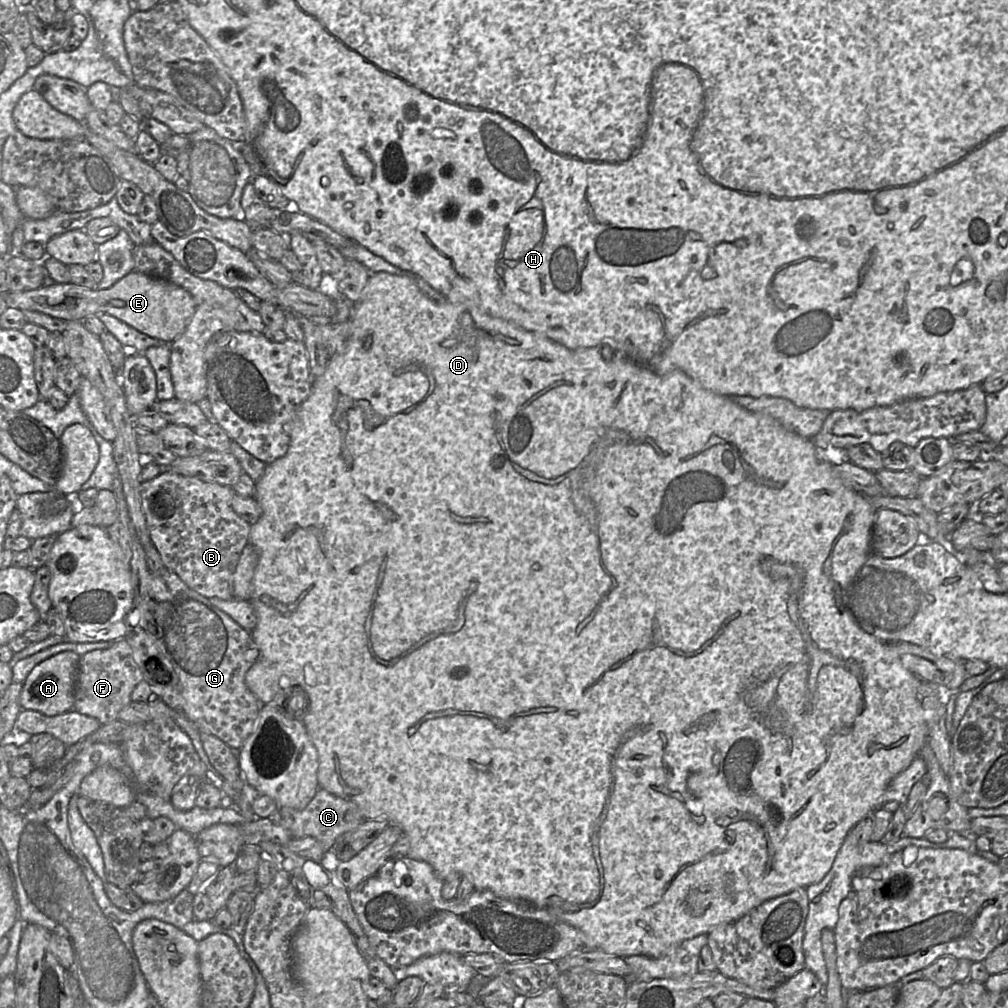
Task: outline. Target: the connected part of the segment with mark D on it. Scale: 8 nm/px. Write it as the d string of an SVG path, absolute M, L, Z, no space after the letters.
M376 272L376 273L370 273L370 276L369 276L369 279L368 279L368 282L367 282L367 284L366 284L366 286L365 286L365 288L364 288L364 290L363 290L363 291L362 291L362 295L361 295L361 298L360 298L360 300L359 300L359 301L358 301L358 302L356 302L356 303L355 303L355 307L354 307L354 310L353 310L353 315L352 315L352 317L351 317L351 320L352 320L352 323L351 323L351 333L350 333L350 335L349 335L349 337L348 337L348 339L347 339L347 340L346 340L346 342L345 342L345 344L344 344L344 346L343 346L343 348L342 348L342 349L341 349L341 350L340 350L340 351L339 351L339 352L338 352L338 353L336 353L336 354L335 354L335 355L333 355L333 356L332 356L332 357L330 357L330 358L329 358L329 360L328 360L328 363L327 363L327 367L326 367L326 370L325 370L325 372L324 372L324 374L323 374L323 375L321 375L321 376L319 376L319 377L317 377L317 378L315 378L315 379L312 379L312 384L311 384L311 392L310 392L310 395L309 395L309 396L308 396L308 398L307 398L307 399L306 399L306 400L305 400L305 401L304 401L304 402L303 402L303 404L302 404L302 405L301 405L301 406L300 406L300 408L299 408L299 410L298 410L298 412L297 412L297 414L296 414L296 415L295 415L295 417L294 417L294 419L293 419L293 420L292 420L292 422L291 422L291 425L290 425L290 427L289 427L289 435L290 435L290 445L289 445L289 449L288 449L288 451L287 451L287 453L286 453L286 454L285 454L285 455L284 455L284 456L283 456L283 457L281 457L281 458L279 458L279 459L277 459L277 460L276 460L276 461L274 461L274 462L272 462L272 463L269 463L269 464L267 464L267 465L266 465L266 469L265 469L265 472L264 472L264 474L263 474L263 476L262 476L262 477L261 477L261 478L260 478L260 480L259 480L259 481L257 481L257 482L256 482L256 489L255 489L255 495L254 495L254 498L255 498L255 499L256 499L256 500L257 500L257 502L258 502L258 503L259 503L259 505L260 505L260 507L261 507L261 509L262 509L262 514L261 514L261 516L260 516L260 518L259 518L259 520L258 520L258 521L257 521L257 522L256 522L256 523L255 523L255 524L253 524L253 525L251 525L251 528L250 528L250 534L249 534L249 543L250 543L250 544L252 544L252 545L253 545L253 546L254 546L254 547L255 547L255 548L256 548L256 549L257 549L257 551L258 551L258 554L259 554L259 560L258 560L258 564L257 564L257 567L256 567L256 569L255 569L255 572L254 572L254 577L253 577L253 590L252 590L252 596L251 596L251 598L250 598L250 600L249 600L249 601L250 601L250 603L251 603L251 605L252 605L252 607L253 607L253 608L254 608L254 610L255 610L255 613L256 613L256 616L257 616L257 624L256 624L256 627L255 627L255 628L254 628L254 630L253 630L253 631L252 631L252 632L251 632L251 634L252 634L252 637L253 637L253 640L254 640L254 642L255 642L255 644L256 644L256 646L257 646L257 648L258 648L258 651L259 651L259 657L258 657L258 660L257 660L257 661L256 661L256 662L255 662L255 663L254 663L254 664L253 664L253 666L252 666L252 667L251 667L251 668L250 668L250 669L249 669L249 670L248 670L248 671L247 671L247 673L246 673L246 675L245 675L245 683L246 683L246 685L247 685L247 687L248 687L248 689L249 689L249 690L250 690L250 691L251 691L251 692L252 692L252 693L253 693L253 694L254 694L254 695L255 695L255 696L256 696L256 697L257 697L257 699L258 699L258 700L259 700L259 702L260 702L260 703L261 703L261 706L262 706L262 705L265 705L265 704L269 704L269 703L272 703L272 701L273 701L273 700L274 700L274 699L275 699L275 697L276 697L276 696L277 696L277 695L278 695L278 694L279 694L279 693L280 693L280 692L288 692L288 693L290 693L290 692L291 692L291 693L296 693L296 694L299 694L299 695L300 695L300 696L301 696L301 698L302 698L302 699L301 699L301 701L300 701L300 703L299 703L299 705L298 705L298 706L299 706L299 710L298 710L298 711L293 711L293 709L292 709L292 707L293 707L293 705L291 705L291 706L290 706L290 707L288 707L288 706L287 706L287 705L286 705L286 701L285 701L285 704L279 704L279 705L280 705L280 707L281 707L281 708L282 708L282 709L283 709L283 710L284 710L284 712L285 712L285 714L286 714L286 715L287 715L287 716L289 716L289 717L294 717L294 718L296 718L296 715L297 715L297 716L298 716L298 715L299 715L299 712L300 712L300 711L301 711L301 709L300 709L300 707L301 707L301 703L304 703L304 705L306 705L306 704L307 704L307 705L308 705L308 707L307 707L307 709L304 709L304 713L303 713L303 715L302 715L302 717L298 717L298 718L300 718L300 719L301 719L301 720L302 720L302 721L303 721L303 723L304 723L304 725L305 725L305 727L306 727L306 729L307 729L307 732L308 732L308 735L309 735L309 737L310 737L310 738L311 738L311 740L312 740L312 742L313 742L313 744L314 744L314 745L315 745L315 747L316 747L316 749L317 749L317 753L318 753L318 760L319 760L319 768L318 768L318 785L319 785L319 788L323 788L323 789L325 789L325 790L327 790L327 791L329 791L329 792L330 792L330 793L332 793L332 794L334 794L334 795L335 795L335 796L338 796L338 797L340 797L340 798L343 798L343 799L346 799L346 800L349 800L349 801L351 801L351 802L353 802L353 803L355 803L355 804L356 804L356 805L357 805L357 806L358 806L358 808L359 808L359 810L360 810L360 812L361 812L361 814L362 814L362 816L363 816L363 817L364 817L364 820L367 820L367 819L387 819L387 820L388 820L388 821L390 821L390 823L391 823L391 824L395 824L395 825L398 825L398 826L399 826L399 827L400 827L400 828L401 828L401 829L402 829L402 832L403 832L403 834L407 834L407 836L409 836L409 838L410 838L410 843L411 843L411 846L410 846L410 850L409 850L409 852L408 852L408 855L407 855L407 856L406 856L406 857L407 857L407 858L412 858L412 859L416 859L416 860L422 860L422 861L425 861L425 862L427 862L427 863L429 863L429 864L430 864L430 865L431 865L431 866L432 866L432 867L433 867L433 869L434 869L434 870L435 870L435 872L436 872L436 874L437 874L437 875L438 875L438 876L439 876L439 877L440 877L440 878L441 878L441 879L442 879L442 880L444 880L444 879L445 879L445 878L446 878L446 877L447 877L447 876L448 876L448 875L449 875L449 874L451 874L451 873L459 873L459 874L461 874L461 875L463 875L463 876L466 876L466 877L468 877L468 878L469 878L469 879L470 879L470 881L471 881L471 882L472 882L472 883L473 883L473 886L474 886L474 888L475 888L475 890L490 890L490 891L492 891L492 892L493 892L493 893L495 893L495 894L496 894L496 895L498 895L498 896L500 896L500 897L503 897L503 898L506 898L506 899L512 899L512 900L521 900L521 901L524 901L524 902L528 902L528 903L531 903L531 904L533 904L533 905L534 905L534 906L536 906L536 907L538 907L538 908L542 908L542 909L546 909L546 910L547 910L547 911L548 911L548 912L550 912L550 913L551 913L551 914L552 914L552 915L554 915L554 916L555 916L555 917L557 917L557 918L558 918L558 919L560 919L560 920L562 920L562 921L564 921L564 922L566 922L566 923L568 923L568 924L570 924L570 925L572 925L572 926L574 926L574 927L575 927L575 928L577 928L577 929L578 929L578 930L579 930L579 931L580 931L580 932L581 932L581 934L582 934L582 935L583 935L583 936L584 936L584 939L585 939L585 948L593 948L593 949L598 949L598 950L601 950L601 951L602 951L602 952L604 952L604 953L607 953L607 954L613 954L613 955L615 955L615 956L620 956L620 957L627 957L627 956L633 956L633 955L643 955L643 956L647 956L647 957L651 957L651 958L659 958L659 957L661 957L661 956L662 956L662 955L663 955L663 954L664 954L664 953L665 953L665 952L666 952L666 951L667 951L667 950L669 950L669 949L670 949L670 948L671 948L671 947L672 947L672 946L673 946L673 945L675 945L675 944L677 944L677 943L679 943L679 942L681 942L681 941L684 941L684 940L686 940L686 939L691 939L691 938L694 938L694 937L696 937L696 936L698 936L698 935L700 935L700 934L708 934L708 933L709 933L709 932L710 932L710 931L711 931L711 930L713 930L713 929L714 929L714 928L716 928L716 927L718 927L718 926L720 926L720 925L723 925L723 924L726 924L726 923L730 923L730 922L733 922L733 921L736 921L736 920L738 920L738 919L740 919L740 918L741 918L741 917L743 917L743 916L744 916L744 915L746 915L746 914L747 914L747 913L748 913L748 912L750 912L750 911L751 911L751 910L752 910L752 909L754 909L754 908L755 908L755 907L757 907L757 906L759 906L759 905L760 905L760 904L762 904L762 903L763 903L763 902L765 902L765 901L767 901L767 900L769 900L769 899L772 899L772 898L775 898L775 897L778 897L778 896L781 896L781 895L784 895L784 894L787 894L787 893L789 893L789 892L791 892L791 891L793 891L793 890L795 890L795 889L796 889L796 888L801 888L801 887L808 887L808 886L809 886L809 885L811 885L811 884L814 884L814 883L818 883L818 882L819 882L819 881L821 881L821 880L822 880L822 879L823 879L823 878L824 878L824 877L825 877L825 876L826 876L826 874L827 874L827 873L828 873L828 872L829 872L829 870L830 870L830 869L831 869L831 867L832 867L832 864L833 864L833 862L834 862L834 860L835 860L835 858L836 858L836 855L837 855L837 853L838 853L838 851L839 851L839 850L840 850L840 848L841 848L841 846L842 846L842 844L843 844L843 842L844 842L844 840L845 840L845 838L846 838L846 836L847 836L847 835L848 835L848 833L849 833L849 832L850 832L850 831L851 831L851 829L852 829L852 828L853 828L853 827L854 827L854 826L855 826L855 825L856 825L856 824L857 824L857 823L858 823L858 822L860 822L860 821L861 821L861 820L862 820L862 819L864 819L864 818L865 818L865 817L866 817L866 816L868 816L868 815L869 815L869 814L871 814L871 813L872 813L872 812L873 812L873 811L874 811L874 810L875 810L875 809L876 809L876 808L878 808L878 806L879 806L879 799L880 799L880 798L881 798L881 796L882 796L882 795L883 795L883 793L884 793L884 792L885 792L885 790L886 790L886 788L887 788L887 786L888 786L888 784L889 784L889 783L890 783L890 781L891 781L891 780L892 780L892 779L893 779L893 778L894 778L894 777L896 777L896 776L897 776L897 775L898 775L898 774L899 774L899 773L901 773L901 772L902 772L902 771L904 771L904 770L905 770L905 769L906 769L906 768L907 768L907 767L909 767L909 766L910 766L910 764L911 764L911 763L912 763L912 761L913 761L913 760L914 760L914 759L915 759L915 758L916 758L916 757L917 757L917 756L919 756L919 752L920 752L920 750L921 750L921 749L922 749L922 747L923 747L923 746L924 746L924 745L925 745L925 744L927 744L927 740L928 740L928 727L927 727L927 724L926 724L926 721L925 721L925 713L924 713L924 709L923 709L923 707L922 707L922 705L921 705L921 703L920 703L920 701L919 701L919 700L918 700L918 698L917 698L917 692L918 692L918 687L919 687L919 685L920 685L920 683L921 683L921 679L919 679L919 678L918 678L918 677L917 677L917 676L915 676L915 675L914 675L914 674L913 674L913 673L912 673L912 672L910 672L910 671L909 671L909 670L907 670L907 669L905 669L905 668L904 668L904 667L903 667L903 665L902 665L902 663L901 663L901 661L900 661L900 659L899 659L899 657L898 657L898 655L897 655L897 654L896 654L896 653L895 653L895 651L894 651L894 650L893 650L893 649L892 649L892 647L891 647L891 644L892 644L892 643L895 643L895 642L890 642L890 641L886 641L886 640L882 640L882 639L881 639L881 638L879 638L879 637L877 637L877 636L876 636L876 635L874 635L874 634L872 634L872 633L870 633L870 632L868 632L868 631L866 631L866 630L865 630L865 629L864 629L864 628L863 628L863 627L862 627L862 626L861 626L861 625L860 625L860 623L859 623L859 622L858 622L858 620L857 620L857 618L856 618L856 616L855 616L855 614L854 614L854 612L853 612L853 611L852 611L852 609L851 609L851 608L850 608L850 606L849 606L849 605L848 605L848 602L847 602L847 591L848 591L848 588L849 588L849 587L850 587L850 586L849 586L849 583L850 583L850 580L854 580L854 578L856 578L856 576L857 576L857 574L858 574L858 573L859 573L859 571L860 571L860 569L861 569L861 568L862 568L862 566L863 566L863 565L864 565L864 563L865 563L865 562L866 562L866 560L867 560L867 558L868 558L868 557L869 557L869 556L870 556L870 555L871 555L871 554L873 554L873 553L872 553L872 552L871 552L871 538L872 538L872 528L873 528L873 525L874 525L874 521L875 521L875 517L876 517L876 512L877 512L877 509L875 509L875 508L874 508L874 507L873 507L873 506L872 506L872 505L871 505L871 503L870 503L870 502L869 502L869 500L868 500L868 499L867 499L867 497L865 497L865 496L863 496L863 495L861 495L861 494L860 494L860 493L858 493L858 492L856 492L856 491L854 491L854 490L853 490L853 489L850 489L850 488L848 488L848 487L846 487L846 486L845 486L845 485L844 485L844 484L843 484L843 483L842 483L842 482L841 482L841 481L840 481L840 479L839 479L839 478L837 478L837 477L836 477L836 475L835 475L835 474L834 474L834 471L833 471L833 465L832 465L832 464L831 464L831 463L830 463L830 462L829 462L829 461L828 461L828 460L827 460L827 459L826 459L826 457L825 457L825 454L823 454L823 452L822 452L822 451L820 451L820 450L819 450L819 449L817 449L817 448L816 448L816 446L815 446L815 445L814 445L814 444L813 444L813 442L812 442L812 440L809 440L809 439L806 439L806 438L804 438L804 437L801 437L801 436L799 436L799 435L797 435L797 434L796 434L796 433L794 433L794 432L792 432L792 431L790 431L790 430L788 430L788 429L786 429L786 428L785 428L785 427L784 427L784 426L783 426L783 425L782 425L782 424L780 424L780 423L779 423L779 422L778 422L778 421L777 421L777 420L775 420L775 419L774 419L774 418L772 418L772 417L770 417L770 416L767 416L767 415L762 415L762 414L756 414L756 413L752 413L752 412L750 412L750 411L748 411L748 410L746 410L746 409L745 409L745 408L743 408L743 407L741 407L741 406L740 406L740 405L738 405L738 404L737 404L737 403L736 403L736 402L735 402L735 401L734 401L734 400L733 400L733 399L732 399L732 398L731 398L731 397L728 397L728 396L722 396L722 395L717 395L717 394L714 394L714 393L712 393L712 392L711 392L711 391L709 391L709 390L707 390L707 389L705 389L705 388L703 388L703 387L702 387L702 386L701 386L701 385L700 385L700 384L698 384L698 383L697 383L697 382L696 382L696 381L694 381L694 380L692 380L692 379L691 379L691 378L689 378L689 377L688 377L688 376L687 376L687 375L686 375L686 374L685 374L685 373L683 373L683 372L682 372L682 371L680 371L680 370L674 370L674 371L671 371L671 372L669 372L669 373L667 373L667 374L666 374L666 375L664 375L664 376L662 376L662 377L658 377L658 376L657 376L657 375L656 375L656 374L655 374L655 373L654 373L654 371L653 371L653 369L650 369L650 368L648 368L648 367L638 367L638 366L637 366L637 365L636 365L636 364L635 364L635 363L633 363L633 362L632 362L632 361L631 361L631 360L630 360L630 359L628 359L628 358L627 358L627 357L626 357L626 356L625 356L625 355L624 355L624 354L623 354L623 353L622 353L622 352L618 352L618 351L617 351L617 350L616 350L616 349L611 349L611 347L610 347L610 345L609 345L609 344L599 344L599 345L597 345L597 346L596 346L596 347L592 347L592 348L584 348L584 349L576 349L576 350L571 350L571 349L568 349L568 348L566 348L566 347L564 347L564 346L562 346L562 345L560 345L560 344L557 344L557 343L555 343L555 342L553 342L553 341L551 341L551 340L549 340L549 339L547 339L547 338L545 338L545 337L543 337L543 336L541 336L541 335L538 335L538 334L535 334L535 333L532 333L532 332L529 332L529 331L526 331L526 330L524 330L524 329L521 329L521 328L519 328L519 327L518 327L518 326L516 326L516 325L514 325L514 324L513 324L513 323L510 323L510 322L507 322L507 321L505 321L505 320L502 320L502 319L498 319L498 318L495 318L495 317L493 317L493 316L491 316L491 315L490 315L490 314L488 314L488 313L487 313L487 312L486 312L486 311L484 311L484 310L483 310L483 309L482 309L482 308L481 308L481 307L479 307L479 306L478 306L478 305L476 305L476 304L474 304L474 303L461 303L461 302L450 302L450 301L446 301L446 302L445 302L445 303L437 303L437 302L434 302L434 301L433 301L433 300L431 300L431 299L429 299L429 298L428 298L428 297L427 297L427 296L426 296L426 295L424 295L424 294L423 294L423 293L422 293L422 292L421 292L421 290L420 290L420 289L419 289L419 288L418 288L418 286L417 286L417 284L416 284L416 283L415 283L415 281L414 281L414 280L413 280L413 279L412 279L412 278L410 278L410 277L407 277L407 276L401 276L401 275L396 275L396 274L390 274L390 273L388 273L388 272Z

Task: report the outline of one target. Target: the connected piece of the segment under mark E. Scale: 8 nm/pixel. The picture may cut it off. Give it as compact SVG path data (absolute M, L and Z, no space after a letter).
M131 271L111 287L102 290L87 289L72 283L54 283L35 290L8 292L4 298L8 307L38 311L70 321L107 313L165 343L172 343L185 331L196 309L192 295L184 288L137 271Z

